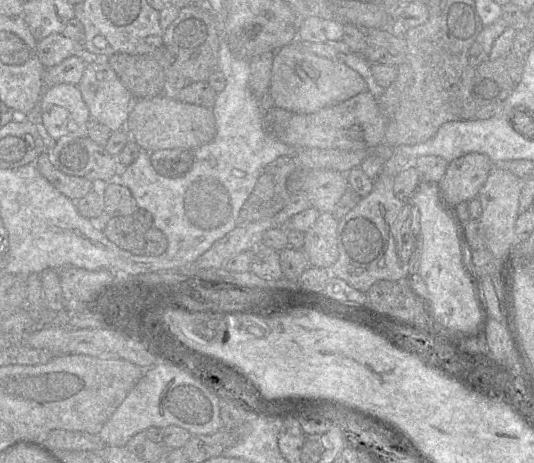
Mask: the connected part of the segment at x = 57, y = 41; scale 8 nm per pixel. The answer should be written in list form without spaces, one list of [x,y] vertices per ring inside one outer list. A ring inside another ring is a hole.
[[[61,33],[37,41],[37,55],[45,68],[53,67],[70,56],[78,56],[82,42],[73,41]]]

